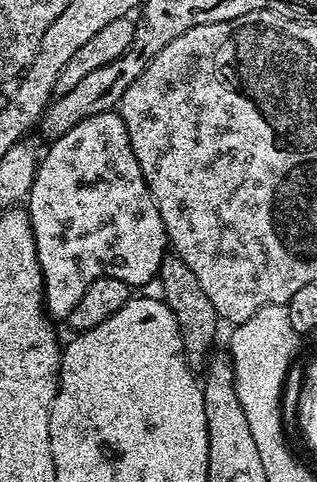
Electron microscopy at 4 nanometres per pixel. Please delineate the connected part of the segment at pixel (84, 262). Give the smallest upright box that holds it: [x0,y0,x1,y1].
[27,111,167,320]

